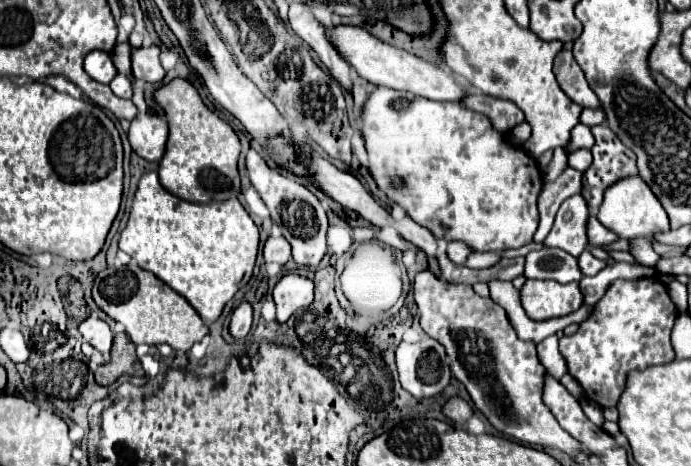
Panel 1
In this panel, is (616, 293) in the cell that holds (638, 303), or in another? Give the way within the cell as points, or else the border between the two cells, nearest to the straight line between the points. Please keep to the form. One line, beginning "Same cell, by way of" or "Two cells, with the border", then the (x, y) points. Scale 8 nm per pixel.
Same cell, by way of (623, 303)

